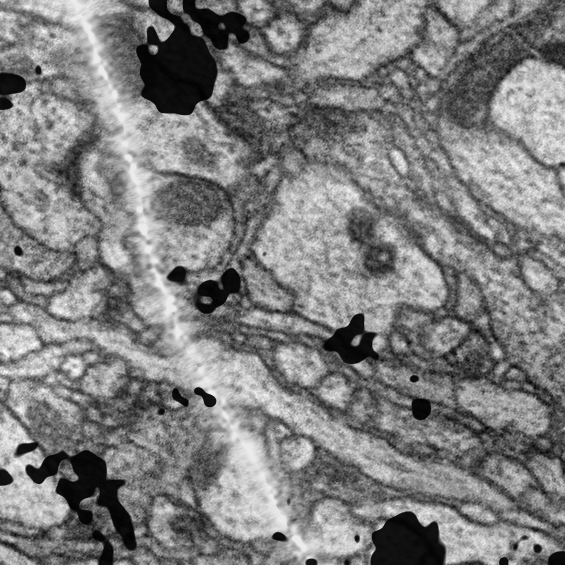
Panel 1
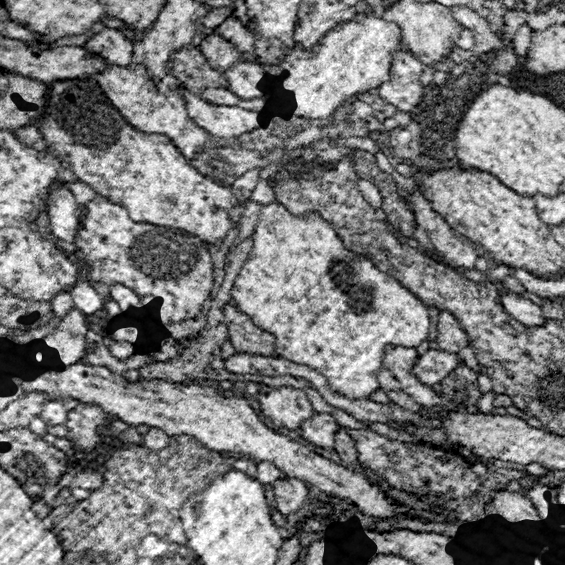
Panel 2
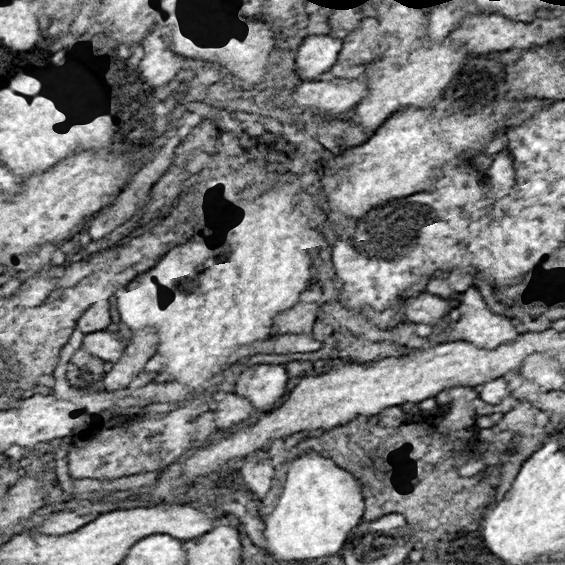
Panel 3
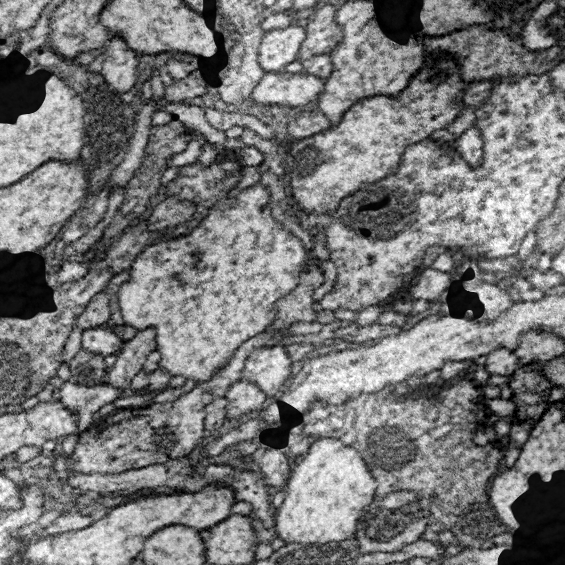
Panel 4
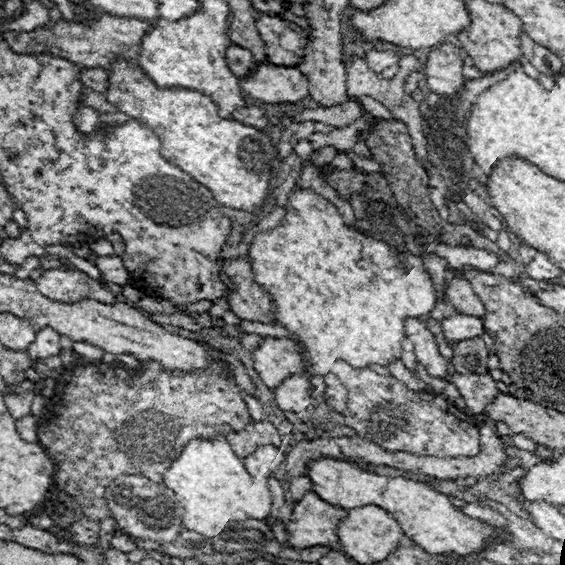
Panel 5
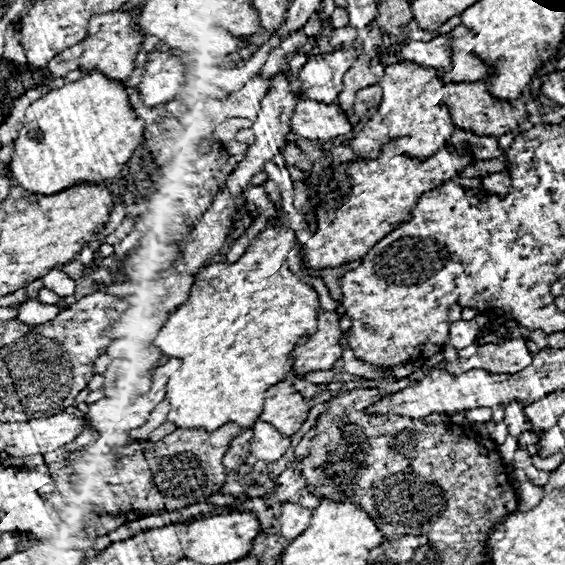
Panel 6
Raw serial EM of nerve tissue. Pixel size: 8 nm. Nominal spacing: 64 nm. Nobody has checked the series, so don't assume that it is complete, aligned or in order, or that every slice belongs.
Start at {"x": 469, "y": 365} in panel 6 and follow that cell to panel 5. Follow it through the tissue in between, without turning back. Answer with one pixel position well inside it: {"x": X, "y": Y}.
{"x": 63, "y": 286}

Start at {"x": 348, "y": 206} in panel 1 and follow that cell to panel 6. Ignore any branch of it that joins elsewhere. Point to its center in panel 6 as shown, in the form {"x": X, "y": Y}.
{"x": 232, "y": 338}

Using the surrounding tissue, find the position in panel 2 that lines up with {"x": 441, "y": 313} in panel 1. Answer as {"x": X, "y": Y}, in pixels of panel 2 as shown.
{"x": 425, "y": 345}

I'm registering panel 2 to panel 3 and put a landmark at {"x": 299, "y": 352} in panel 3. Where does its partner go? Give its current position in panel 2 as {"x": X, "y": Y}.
{"x": 247, "y": 373}

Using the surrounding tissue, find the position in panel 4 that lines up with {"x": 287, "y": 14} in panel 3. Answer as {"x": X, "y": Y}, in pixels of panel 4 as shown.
{"x": 247, "y": 7}

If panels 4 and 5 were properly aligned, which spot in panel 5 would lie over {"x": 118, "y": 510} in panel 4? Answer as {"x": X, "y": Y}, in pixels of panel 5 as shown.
{"x": 431, "y": 493}

